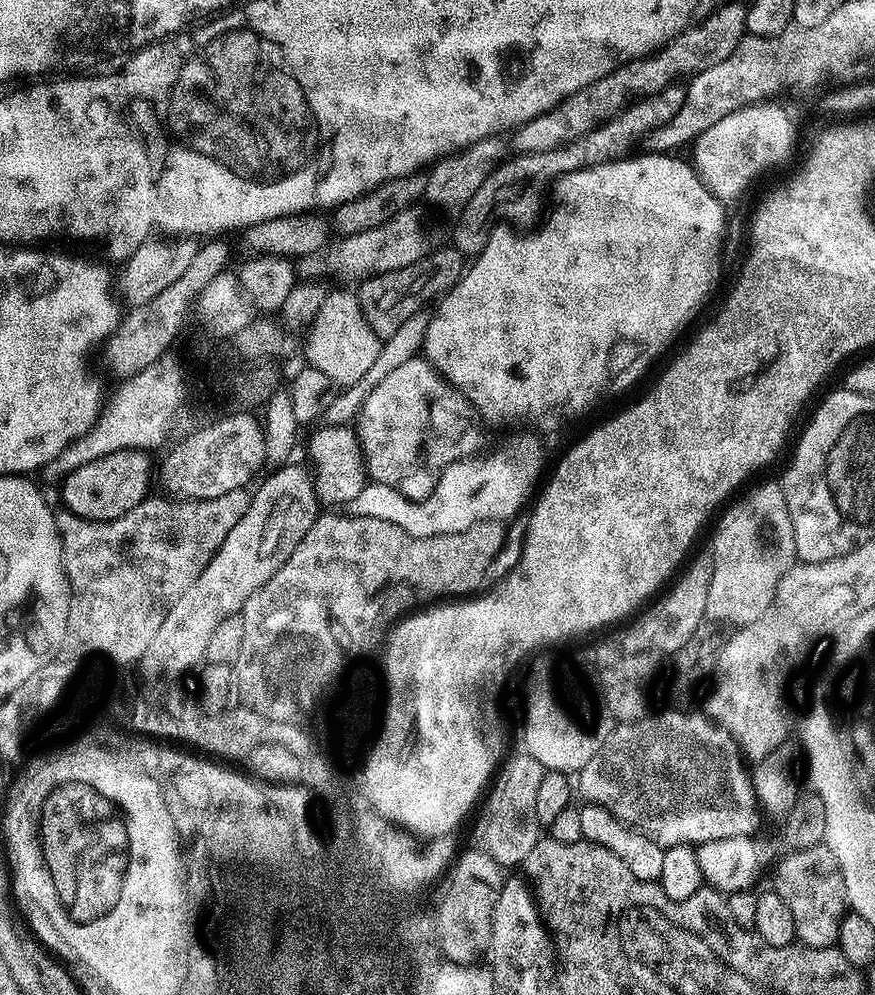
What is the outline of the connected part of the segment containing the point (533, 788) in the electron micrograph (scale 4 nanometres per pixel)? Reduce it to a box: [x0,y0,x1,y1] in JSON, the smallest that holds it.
[475,754,545,866]

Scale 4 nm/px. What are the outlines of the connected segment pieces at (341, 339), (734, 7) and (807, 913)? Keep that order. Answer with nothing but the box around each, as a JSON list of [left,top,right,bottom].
[[304,291,382,386],[510,3,747,154],[774,843,849,948]]

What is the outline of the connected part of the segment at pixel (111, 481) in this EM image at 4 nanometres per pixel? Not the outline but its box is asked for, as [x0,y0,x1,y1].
[60,448,154,522]

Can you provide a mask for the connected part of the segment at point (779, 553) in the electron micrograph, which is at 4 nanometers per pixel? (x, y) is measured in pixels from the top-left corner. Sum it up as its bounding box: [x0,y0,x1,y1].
[706,483,797,626]

